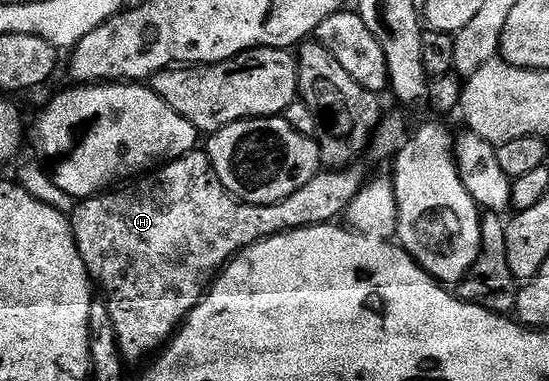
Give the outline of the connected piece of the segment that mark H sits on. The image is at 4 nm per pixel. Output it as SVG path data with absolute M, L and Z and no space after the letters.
M197 149L191 151L188 155L183 155L180 159L165 162L159 169L153 170L151 173L129 182L127 185L120 185L115 189L109 189L99 195L91 195L89 199L79 200L76 208L70 212L74 241L78 245L78 253L82 253L82 261L86 265L93 284L95 284L99 290L100 287L104 290L102 299L110 309L110 321L114 321L114 333L118 337L120 354L124 356L129 364L136 363L139 359L145 358L144 360L147 360L149 357L155 356L157 352L167 344L168 340L179 331L186 316L198 306L200 300L204 297L205 291L215 283L216 276L219 275L221 270L227 267L240 252L245 251L248 247L253 247L255 243L261 243L264 239L280 235L284 231L294 231L297 227L317 227L323 223L331 223L339 220L339 215L341 218L341 216L347 212L348 206L352 204L357 193L364 188L365 182L366 176L364 176L364 171L360 168L360 165L353 165L343 169L324 169L310 181L306 181L306 185L302 185L302 189L290 193L290 197L286 197L282 201L271 203L270 205L242 203L224 188L222 181L218 181L218 173L214 173L214 165L210 161L207 153Z

